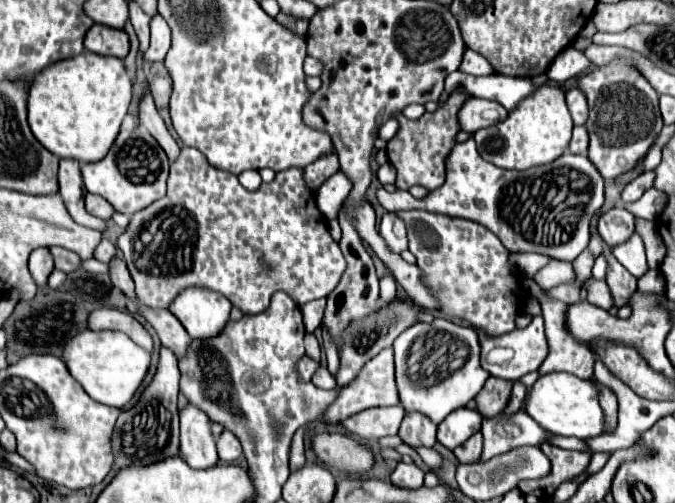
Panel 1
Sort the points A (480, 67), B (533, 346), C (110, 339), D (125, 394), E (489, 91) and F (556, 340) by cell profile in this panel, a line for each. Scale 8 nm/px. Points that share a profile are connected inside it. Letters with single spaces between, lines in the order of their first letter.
A
B
C D
E
F

